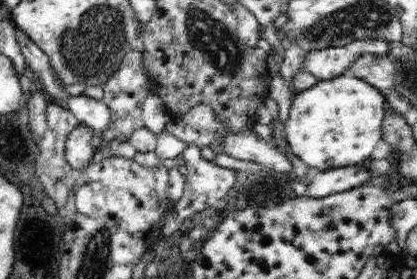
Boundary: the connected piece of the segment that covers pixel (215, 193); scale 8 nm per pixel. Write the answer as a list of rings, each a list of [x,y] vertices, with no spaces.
[[[190,144],[182,152],[184,155],[184,163],[188,168],[189,174],[185,181],[184,194],[180,201],[175,203],[175,207],[166,214],[159,236],[170,237],[175,232],[180,230],[184,221],[191,217],[192,214],[204,211],[205,209],[214,207],[213,204],[221,199],[228,199],[232,192],[232,187],[236,185],[238,181],[238,175],[236,170],[217,166],[213,162],[206,160],[200,156],[200,147],[196,144]]]

